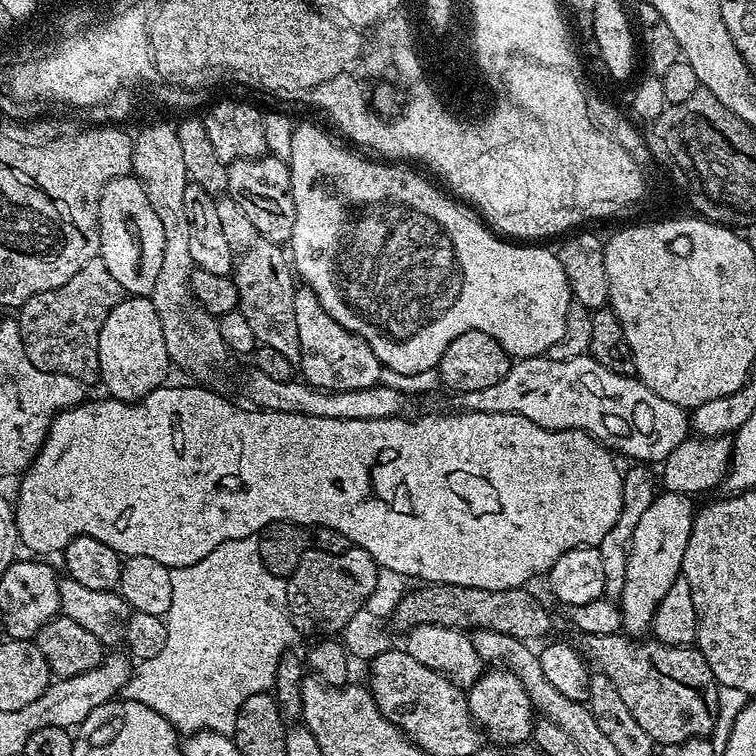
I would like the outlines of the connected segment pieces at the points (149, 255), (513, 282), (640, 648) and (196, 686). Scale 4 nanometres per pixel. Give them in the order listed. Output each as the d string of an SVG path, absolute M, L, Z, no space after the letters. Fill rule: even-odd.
M116 176L106 182L106 190L102 190L102 202L98 206L98 226L100 227L99 259L106 262L106 270L118 281L129 296L151 297L154 282L162 267L162 250L166 246L166 234L162 234L162 222L158 222L158 214L154 214L154 206L150 206L150 198L146 198L146 190L142 182L135 176Z
M300 122L293 130L293 150L288 159L294 190L294 234L290 241L290 259L295 275L311 288L326 314L334 318L334 322L363 338L370 350L374 350L383 367L406 375L421 374L424 370L437 367L446 346L450 346L450 342L454 342L458 334L466 334L466 330L482 330L490 334L512 358L542 356L548 353L550 346L558 343L562 334L566 334L566 310L570 310L574 301L570 282L566 282L566 270L562 270L560 257L553 249L551 252L550 249L540 248L544 246L537 246L532 242L513 242L511 239L501 238L469 205L453 198L443 187L433 183L423 171L404 162L381 162L348 148L331 140L318 125Z
M620 632L610 634L580 634L574 647L584 658L584 663L595 671L602 672L614 682L622 702L630 706L638 726L650 734L657 744L679 746L696 737L711 737L714 730L716 707L718 706L717 682L706 658L695 646L670 646L655 638L636 639Z
M238 538L237 540L222 542L222 546L210 550L210 554L206 554L206 558L202 558L202 562L194 562L194 566L172 569L170 583L173 586L174 595L170 602L170 610L164 620L166 646L162 646L162 654L158 654L149 660L141 660L135 665L132 677L128 679L122 691L123 699L142 702L146 706L158 710L158 714L162 714L167 720L171 721L177 730L184 731L185 728L185 733L188 734L199 729L230 734L236 725L238 710L242 706L242 702L246 702L246 698L250 698L259 692L268 692L275 689L278 662L284 657L284 653L289 651L291 644L288 643L294 638L297 639L298 633L296 627L292 624L292 616L288 612L288 585L285 577L276 576L262 562L260 546L255 539Z

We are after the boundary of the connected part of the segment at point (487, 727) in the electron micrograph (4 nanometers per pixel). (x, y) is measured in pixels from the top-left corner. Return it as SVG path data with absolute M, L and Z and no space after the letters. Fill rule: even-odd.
M489 667L467 689L468 712L486 733L493 745L515 746L531 741L534 736L534 709L522 682L509 668Z

